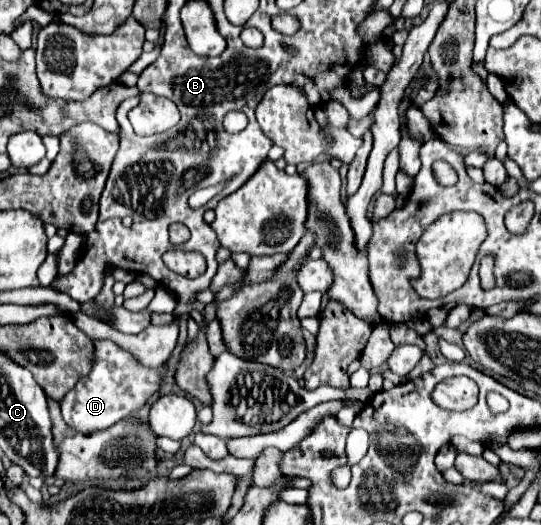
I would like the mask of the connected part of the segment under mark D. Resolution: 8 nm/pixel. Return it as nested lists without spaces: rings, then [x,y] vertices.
[[[109,340],[95,342],[95,362],[91,372],[83,376],[63,398],[63,420],[67,422],[67,426],[83,434],[107,430],[147,402],[147,398],[159,388],[161,372],[163,366],[159,366],[157,370],[139,366],[129,352],[121,350]]]

